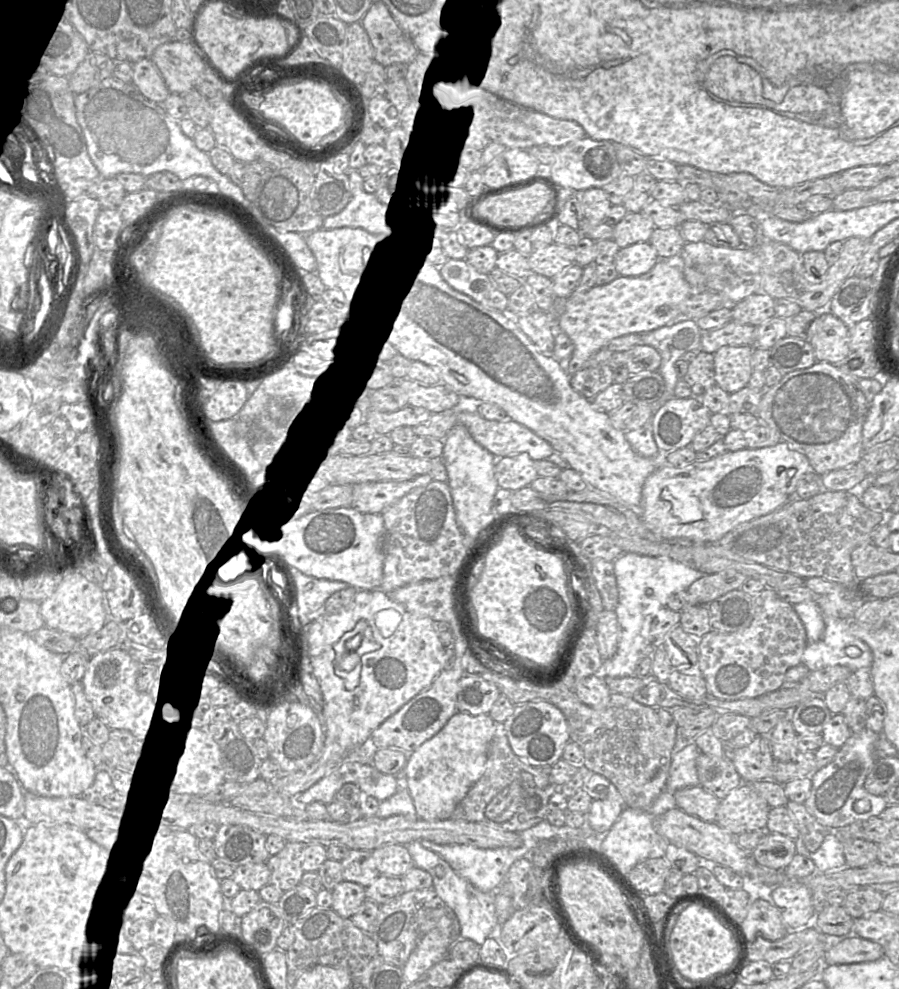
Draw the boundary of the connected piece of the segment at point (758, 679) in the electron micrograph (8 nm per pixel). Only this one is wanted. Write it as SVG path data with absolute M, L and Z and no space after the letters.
M764 589L760 594L755 596L755 616L748 628L734 633L721 633L716 631L711 631L703 636L699 641L699 656L696 672L699 673L706 682L708 695L727 701L742 700L748 698L757 698L765 694L774 692L780 689L785 682L785 676L788 670L800 665L802 663L802 655L807 646L807 635L802 621L794 610L792 604L782 601L777 595L775 590Z

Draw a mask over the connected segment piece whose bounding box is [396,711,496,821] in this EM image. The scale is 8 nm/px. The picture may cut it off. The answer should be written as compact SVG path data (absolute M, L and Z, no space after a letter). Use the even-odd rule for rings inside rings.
M457 711L436 735L408 753L405 768L396 775L400 787L405 787L411 795L418 818L426 821L441 821L452 817L457 805L482 777L487 762L488 749L495 731L496 722L488 714L473 716Z

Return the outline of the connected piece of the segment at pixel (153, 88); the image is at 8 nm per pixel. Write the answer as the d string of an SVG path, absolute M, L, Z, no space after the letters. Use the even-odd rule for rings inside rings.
M151 58L133 63L132 83L148 99L163 103L170 91Z

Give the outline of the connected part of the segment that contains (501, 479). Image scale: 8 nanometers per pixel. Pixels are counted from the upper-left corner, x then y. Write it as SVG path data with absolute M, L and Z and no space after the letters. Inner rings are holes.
M527 454L496 459L494 474L499 489L512 492L530 486L538 478L536 462Z

